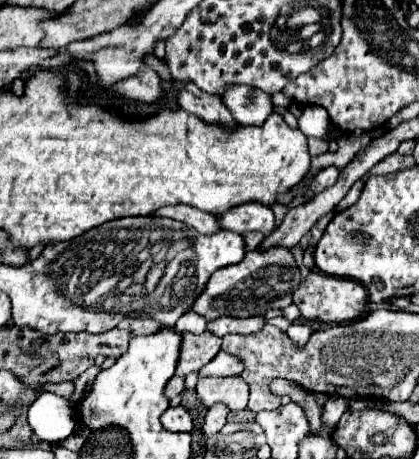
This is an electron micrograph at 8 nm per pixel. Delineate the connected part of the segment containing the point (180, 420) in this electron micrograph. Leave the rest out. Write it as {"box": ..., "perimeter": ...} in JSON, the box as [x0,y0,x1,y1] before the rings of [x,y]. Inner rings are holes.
{"box":[160,406,194,432],"perimeter":[[[184,406],[166,408],[164,414],[160,416],[160,422],[168,432],[190,432],[192,426],[194,426],[192,418],[190,418],[190,414],[186,412]]]}

